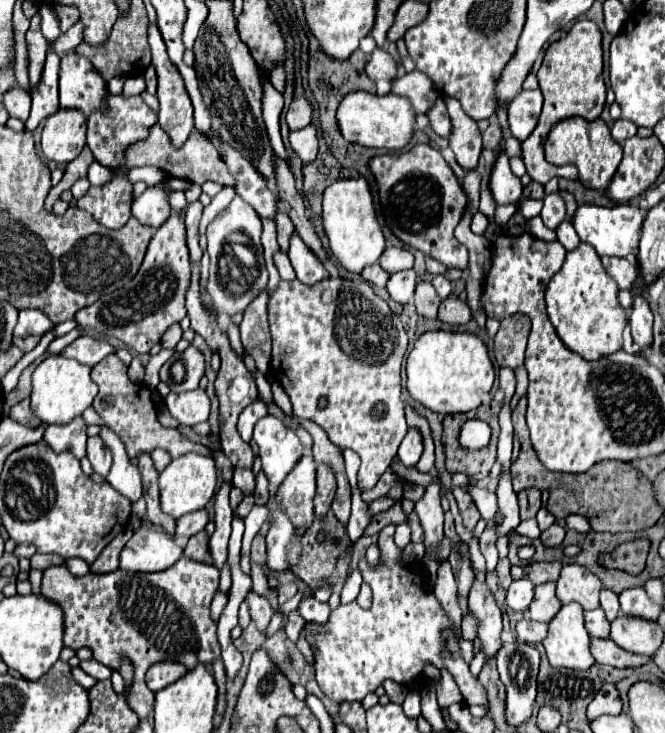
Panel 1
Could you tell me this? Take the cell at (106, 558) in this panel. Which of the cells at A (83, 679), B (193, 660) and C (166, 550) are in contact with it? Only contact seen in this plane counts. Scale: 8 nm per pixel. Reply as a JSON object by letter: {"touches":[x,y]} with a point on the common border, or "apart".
{"A":"apart","B":{"touches":[103,573]},"C":{"touches":[123,547]}}

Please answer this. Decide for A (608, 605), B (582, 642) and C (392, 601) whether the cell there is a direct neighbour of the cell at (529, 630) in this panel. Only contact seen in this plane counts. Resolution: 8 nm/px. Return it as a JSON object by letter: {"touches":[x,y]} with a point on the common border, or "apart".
{"A":"apart","B":{"touches":[546,633]},"C":"apart"}

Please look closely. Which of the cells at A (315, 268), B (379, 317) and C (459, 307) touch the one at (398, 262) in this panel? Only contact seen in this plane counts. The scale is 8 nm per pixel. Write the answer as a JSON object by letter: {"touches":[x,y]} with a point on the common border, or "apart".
{"A":"apart","B":"apart","C":"apart"}

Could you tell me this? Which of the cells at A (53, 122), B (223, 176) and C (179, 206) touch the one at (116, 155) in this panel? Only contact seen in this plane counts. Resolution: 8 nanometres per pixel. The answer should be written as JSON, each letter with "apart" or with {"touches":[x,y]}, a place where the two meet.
{"A":{"touches":[86,130]},"B":{"touches":[133,144]},"C":"apart"}

